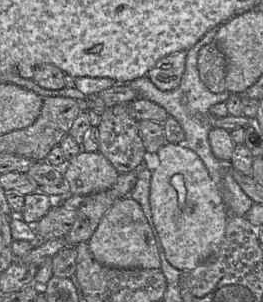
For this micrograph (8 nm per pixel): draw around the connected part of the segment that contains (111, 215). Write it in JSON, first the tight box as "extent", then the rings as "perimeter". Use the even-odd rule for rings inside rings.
{"extent":[88,196,161,269],"perimeter":[[[129,196],[116,200],[88,240],[93,257],[107,267],[160,269],[161,260],[150,225],[141,205]]]}

